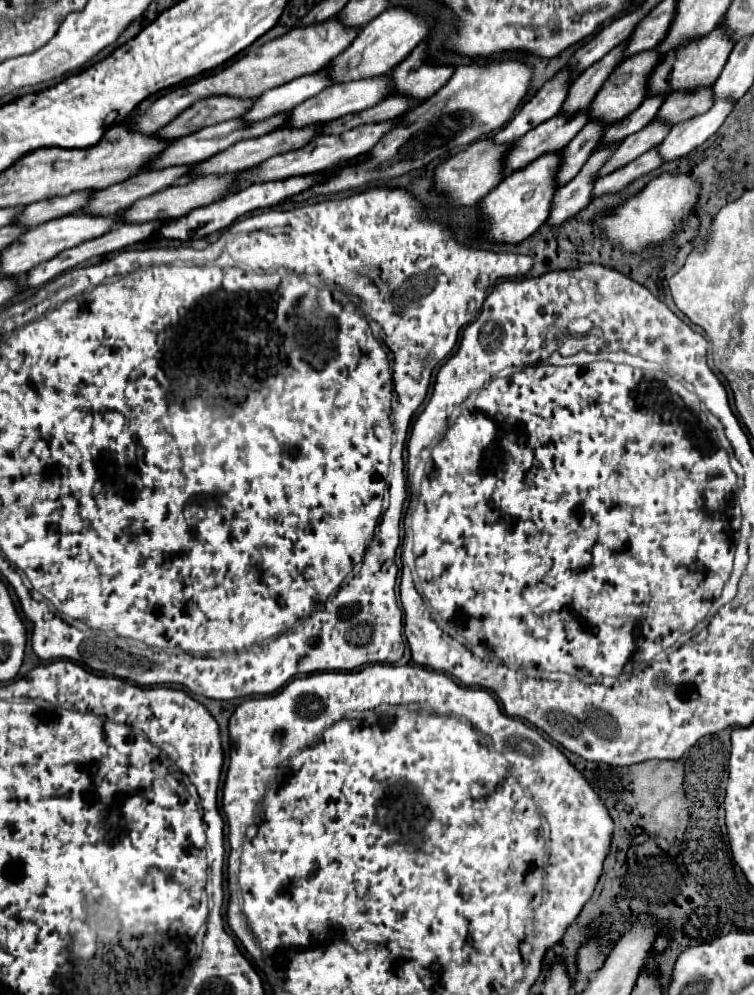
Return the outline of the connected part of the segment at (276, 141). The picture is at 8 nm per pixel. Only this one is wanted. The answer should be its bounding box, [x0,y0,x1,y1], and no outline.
[194,124,324,176]

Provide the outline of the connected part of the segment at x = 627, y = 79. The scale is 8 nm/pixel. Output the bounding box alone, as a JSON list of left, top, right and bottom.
[590,50,658,124]

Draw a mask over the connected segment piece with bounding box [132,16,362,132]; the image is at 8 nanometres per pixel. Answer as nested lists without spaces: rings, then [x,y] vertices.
[[[334,16],[322,24],[318,22],[314,26],[296,26],[290,32],[286,32],[284,36],[250,50],[240,60],[236,60],[232,66],[228,66],[212,76],[204,76],[184,88],[176,88],[176,90],[162,94],[144,114],[136,116],[132,120],[132,124],[136,124],[136,128],[142,132],[156,132],[162,126],[166,126],[168,122],[172,122],[180,112],[184,112],[196,100],[202,100],[208,96],[218,96],[218,94],[228,94],[228,96],[236,96],[236,98],[258,98],[264,92],[278,88],[294,78],[322,70],[330,60],[334,60],[338,54],[342,54],[350,46],[350,42],[354,42],[354,38],[360,34],[360,30],[362,28],[348,30],[348,26],[342,26],[342,20],[338,16]]]

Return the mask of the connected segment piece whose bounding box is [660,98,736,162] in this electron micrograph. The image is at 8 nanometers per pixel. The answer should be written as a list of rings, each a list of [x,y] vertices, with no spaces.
[[[728,98],[716,100],[706,114],[690,118],[690,122],[682,122],[682,126],[674,126],[660,144],[662,158],[666,162],[682,158],[694,148],[698,148],[702,142],[706,142],[722,126],[726,116],[734,110],[734,104],[736,102],[730,102]]]

